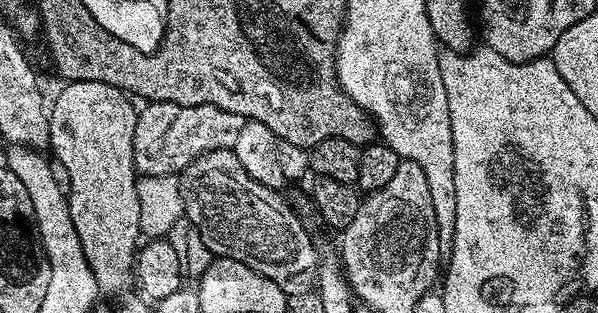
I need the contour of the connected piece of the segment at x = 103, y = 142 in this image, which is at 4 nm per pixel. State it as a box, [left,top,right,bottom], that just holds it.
[48,80,143,295]

